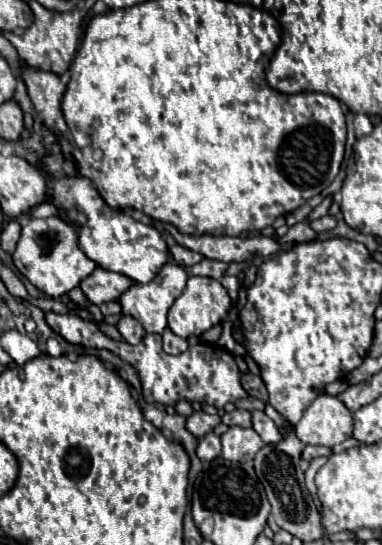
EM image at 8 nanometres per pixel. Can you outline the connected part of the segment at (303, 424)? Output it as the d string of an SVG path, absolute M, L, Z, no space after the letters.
M331 394L317 396L295 426L295 434L303 444L319 444L331 448L351 438L351 432L353 414L337 396Z

